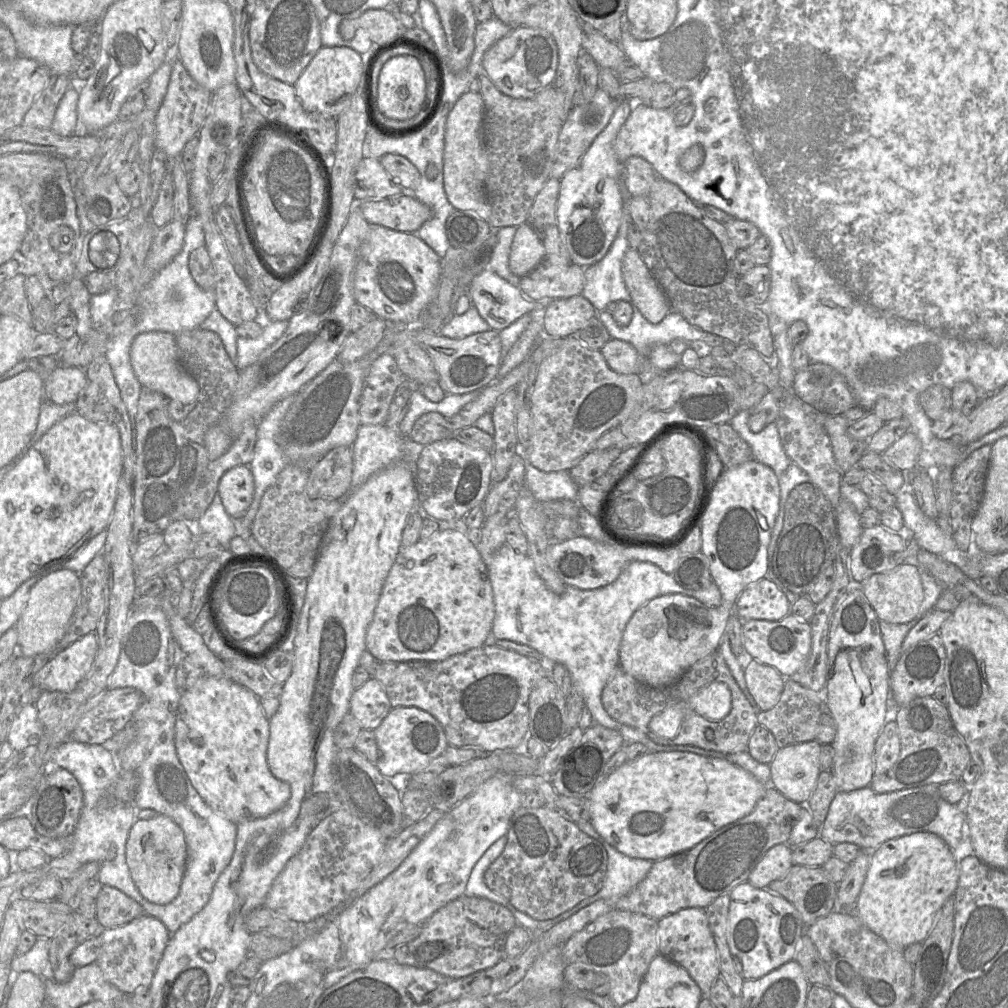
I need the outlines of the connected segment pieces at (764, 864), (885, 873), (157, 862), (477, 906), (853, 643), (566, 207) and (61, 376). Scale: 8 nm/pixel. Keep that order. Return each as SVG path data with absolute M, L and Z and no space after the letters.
M783 843L776 844L757 863L747 882L755 888L765 889L771 882L782 878L792 866L792 847Z
M919 832L890 839L871 852L870 866L856 902L856 915L871 931L896 948L904 950L913 943L922 943L946 901L954 896L959 866L952 850L934 833Z
M169 816L136 819L126 843L126 862L141 895L149 902L166 905L180 891L187 860L187 845L181 827Z
M465 895L446 904L429 917L418 937L395 948L393 960L400 965L429 969L458 979L493 967L504 958L509 932L518 925L504 906Z
M852 587L832 618L828 659L826 703L837 725L830 771L838 792L865 788L874 776L876 740L889 719L890 676L879 619L860 587Z
M628 99L617 101L606 128L595 138L577 166L560 179L556 216L558 229L572 263L591 266L607 254L623 215L624 202L619 189L622 163L614 151L614 141L631 113Z
M59 365L44 380L44 399L60 405L75 403L87 383L84 368Z

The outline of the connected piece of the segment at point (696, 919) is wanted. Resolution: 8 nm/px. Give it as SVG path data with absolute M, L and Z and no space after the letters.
M685 908L658 921L659 953L688 971L708 997L714 982L720 977L717 947L709 927L705 908Z

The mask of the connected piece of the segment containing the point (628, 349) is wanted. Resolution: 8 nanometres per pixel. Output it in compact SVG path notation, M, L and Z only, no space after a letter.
M611 338L600 352L613 371L620 374L639 374L640 354L629 342Z

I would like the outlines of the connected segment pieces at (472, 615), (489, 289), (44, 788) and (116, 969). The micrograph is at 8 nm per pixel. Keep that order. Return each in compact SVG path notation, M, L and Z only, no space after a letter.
M440 529L426 540L401 547L368 626L366 650L379 663L442 661L489 642L494 616L495 604L489 572L477 547L461 532Z
M490 268L473 277L469 295L480 316L496 331L508 327L524 314L542 312L548 304L525 298L519 287Z
M50 767L39 782L35 793L10 817L26 815L39 834L53 839L70 838L79 821L83 801L83 790L74 775L64 768Z
M143 914L123 926L101 929L98 934L101 948L96 963L105 979L125 995L149 987L171 936L165 925Z

